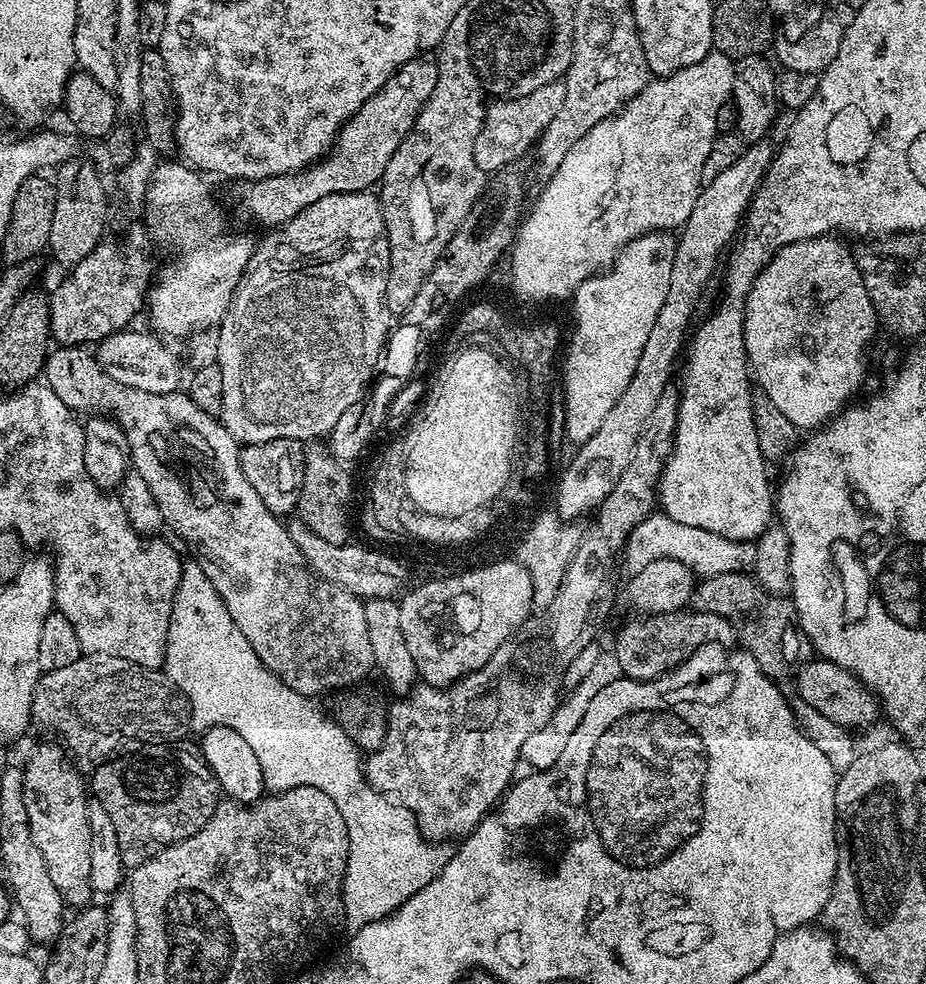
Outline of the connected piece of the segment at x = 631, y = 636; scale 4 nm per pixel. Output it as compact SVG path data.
M681 610L679 612L667 612L661 616L644 616L632 620L616 636L616 648L614 654L618 658L620 671L629 680L659 680L674 665L679 666L688 660L698 651L699 648L707 644L717 644L726 649L731 649L737 643L736 631L732 629L732 624L726 622L726 618L718 618L718 614L702 614L691 610Z

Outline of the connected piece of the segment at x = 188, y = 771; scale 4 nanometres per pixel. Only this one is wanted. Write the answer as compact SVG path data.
M148 746L143 750L132 750L124 754L129 756L121 755L95 765L93 772L96 773L92 780L90 776L90 792L95 803L100 804L102 810L110 814L110 822L114 822L114 834L118 834L118 850L122 854L125 869L137 868L160 849L198 834L198 830L202 830L202 826L210 822L214 810L220 805L220 783L216 781L212 771L195 751L187 752L180 747L184 746Z

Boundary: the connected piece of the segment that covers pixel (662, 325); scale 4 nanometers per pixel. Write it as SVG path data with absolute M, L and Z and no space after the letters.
M752 142L745 147L742 155L734 165L722 170L717 178L709 180L701 189L695 200L690 218L681 228L675 250L674 267L670 272L670 289L662 302L662 309L654 320L654 327L646 337L646 346L642 346L642 355L638 357L638 366L634 366L634 378L630 386L622 390L622 398L614 402L610 414L606 414L602 426L585 444L575 449L576 457L568 464L568 469L560 476L560 484L555 485L556 506L560 519L565 522L576 522L579 516L595 513L602 501L608 497L610 490L618 486L622 470L630 466L634 454L634 442L642 434L642 426L654 414L658 398L662 398L665 388L669 387L668 378L676 355L681 355L686 344L684 332L692 318L694 308L709 282L722 250L731 240L734 232L739 231L741 222L752 202L756 187L764 181L771 164L774 148L768 142Z

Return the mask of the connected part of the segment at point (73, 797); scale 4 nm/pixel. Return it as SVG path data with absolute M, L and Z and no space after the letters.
M59 743L56 744L38 745L33 750L28 765L23 765L26 814L34 846L42 850L50 882L58 886L65 905L72 907L73 904L73 909L80 910L91 901L88 899L93 899L94 896L90 882L90 792L86 787L85 777L83 780L76 773L77 765L73 757Z

